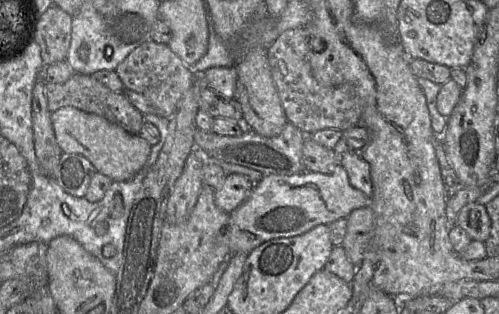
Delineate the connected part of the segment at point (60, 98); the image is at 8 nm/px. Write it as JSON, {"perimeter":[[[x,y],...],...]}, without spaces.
{"perimeter":[[[75,72],[63,83],[45,82],[44,93],[50,112],[67,106],[74,107],[87,113],[102,116],[132,135],[138,135],[143,124],[143,114],[131,104],[123,92],[111,91],[91,75]]]}

